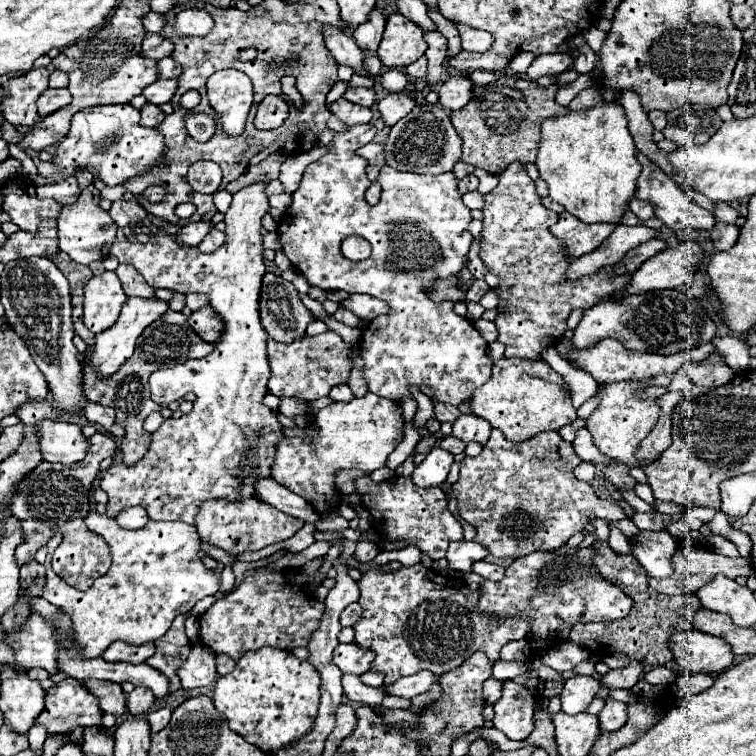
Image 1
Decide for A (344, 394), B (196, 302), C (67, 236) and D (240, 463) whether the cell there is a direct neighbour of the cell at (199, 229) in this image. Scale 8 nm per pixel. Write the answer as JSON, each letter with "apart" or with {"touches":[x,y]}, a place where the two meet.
{"A":"apart","B":"apart","C":"apart","D":{"touches":[181,244]}}

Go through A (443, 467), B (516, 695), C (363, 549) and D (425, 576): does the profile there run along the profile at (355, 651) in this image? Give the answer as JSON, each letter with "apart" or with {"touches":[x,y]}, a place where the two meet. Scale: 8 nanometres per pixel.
{"A":"apart","B":"apart","C":"apart","D":{"touches":[368,649]}}

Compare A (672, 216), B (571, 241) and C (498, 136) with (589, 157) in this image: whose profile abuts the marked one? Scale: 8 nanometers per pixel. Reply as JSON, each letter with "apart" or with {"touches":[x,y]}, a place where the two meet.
{"A":{"touches":[636,183]},"B":{"touches":[588,223]},"C":{"touches":[540,131]}}

